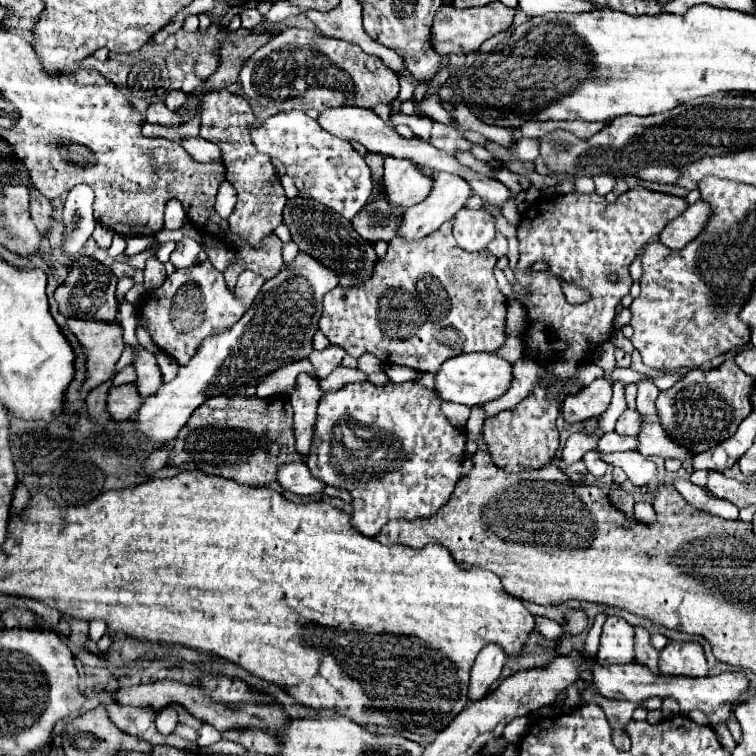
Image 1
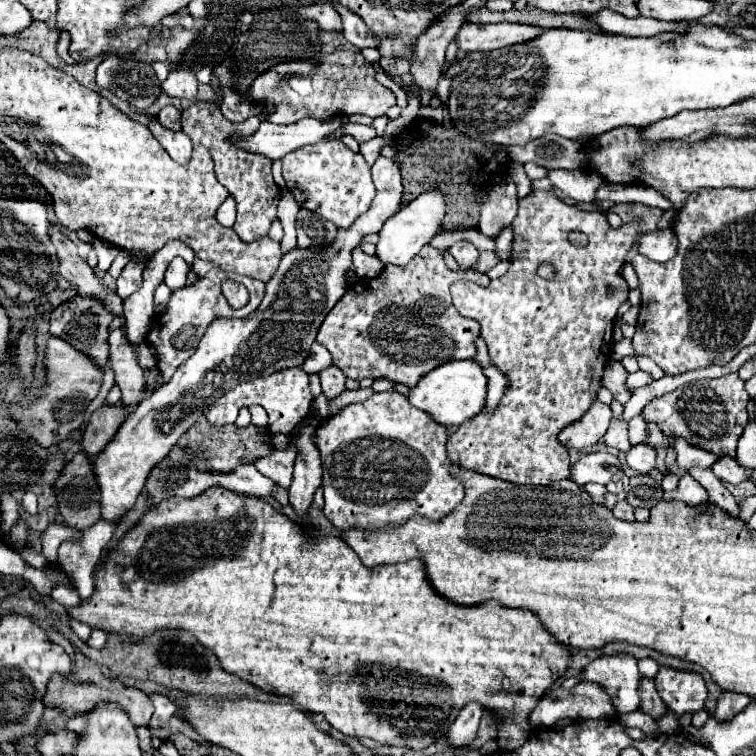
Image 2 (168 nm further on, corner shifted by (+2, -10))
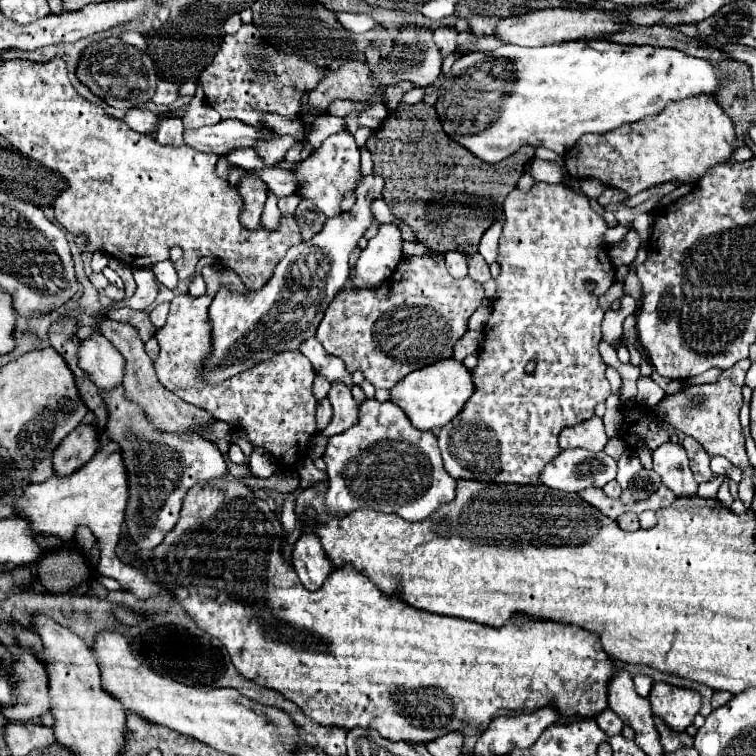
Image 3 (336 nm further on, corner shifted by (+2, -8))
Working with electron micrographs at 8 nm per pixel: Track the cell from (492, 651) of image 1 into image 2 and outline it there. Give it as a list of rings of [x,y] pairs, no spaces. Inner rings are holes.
[[[469,703],[467,707],[463,707],[455,723],[445,733],[447,745],[449,747],[469,747],[475,741],[481,715],[483,715],[483,709],[479,703]]]

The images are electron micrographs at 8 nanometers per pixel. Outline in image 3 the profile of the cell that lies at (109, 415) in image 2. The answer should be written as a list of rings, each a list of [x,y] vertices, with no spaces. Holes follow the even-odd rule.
[[[93,423],[79,425],[69,433],[53,453],[53,467],[57,475],[69,475],[89,461],[99,449],[99,429]]]

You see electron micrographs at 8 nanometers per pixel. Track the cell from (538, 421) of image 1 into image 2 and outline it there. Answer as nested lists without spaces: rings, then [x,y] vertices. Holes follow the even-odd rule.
[[[531,191],[527,197],[519,199],[519,213],[513,221],[511,265],[507,273],[501,279],[493,279],[489,287],[479,287],[471,281],[455,281],[451,285],[455,309],[481,325],[481,337],[487,343],[491,365],[497,367],[509,383],[495,411],[483,409],[473,419],[459,425],[457,431],[449,433],[447,455],[451,463],[519,485],[549,485],[569,477],[571,461],[567,449],[557,439],[559,425],[565,429],[579,421],[597,399],[603,385],[603,371],[613,347],[613,321],[629,293],[629,287],[621,277],[621,267],[625,255],[635,245],[637,235],[637,223],[613,229],[603,213],[581,211],[567,205],[557,199],[553,191]],[[571,231],[583,231],[589,237],[589,243],[585,247],[571,245]],[[541,263],[551,263],[551,281],[537,275]]]

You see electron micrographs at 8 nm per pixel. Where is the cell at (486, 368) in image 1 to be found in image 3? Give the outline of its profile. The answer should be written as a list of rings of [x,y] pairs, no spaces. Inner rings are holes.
[[[455,359],[437,361],[433,365],[417,369],[391,389],[391,401],[397,401],[397,405],[407,413],[409,421],[423,431],[441,429],[443,425],[453,421],[453,417],[461,413],[465,401],[469,401],[471,395],[473,395],[471,369],[467,369],[461,361]]]

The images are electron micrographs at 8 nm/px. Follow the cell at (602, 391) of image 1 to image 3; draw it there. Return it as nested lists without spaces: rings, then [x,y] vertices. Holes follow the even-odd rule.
[[[593,415],[589,421],[583,421],[581,425],[573,425],[559,435],[561,449],[587,449],[587,451],[601,451],[607,443],[603,419]]]

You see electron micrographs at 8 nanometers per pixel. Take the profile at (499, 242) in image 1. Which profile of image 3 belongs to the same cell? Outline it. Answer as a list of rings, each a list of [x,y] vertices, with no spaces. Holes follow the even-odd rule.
[[[479,253],[469,255],[469,277],[473,277],[479,283],[485,283],[491,277],[489,265],[487,265],[487,261]]]

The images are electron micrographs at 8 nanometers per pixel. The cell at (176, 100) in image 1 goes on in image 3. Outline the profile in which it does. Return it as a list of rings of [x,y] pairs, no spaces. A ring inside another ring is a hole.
[[[161,117],[155,139],[163,145],[183,145],[183,121],[179,117]]]

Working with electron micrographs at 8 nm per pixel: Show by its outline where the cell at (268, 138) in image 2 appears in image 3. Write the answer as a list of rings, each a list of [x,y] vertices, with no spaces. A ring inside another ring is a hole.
[[[223,119],[213,127],[201,127],[193,131],[185,129],[185,143],[199,151],[227,155],[235,149],[255,149],[257,141],[261,141],[265,135],[275,137],[277,133],[271,127],[249,127],[241,121]]]

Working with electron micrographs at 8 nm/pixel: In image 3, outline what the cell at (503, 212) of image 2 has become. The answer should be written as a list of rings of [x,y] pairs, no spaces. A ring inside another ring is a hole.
[[[503,217],[493,223],[487,233],[481,237],[481,243],[479,243],[479,253],[483,253],[483,257],[487,259],[487,263],[493,263],[497,259],[497,245],[499,245],[499,237],[503,233]]]

